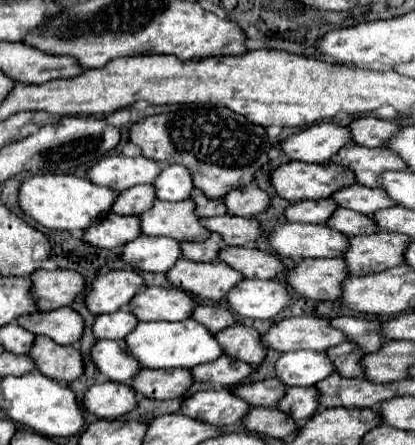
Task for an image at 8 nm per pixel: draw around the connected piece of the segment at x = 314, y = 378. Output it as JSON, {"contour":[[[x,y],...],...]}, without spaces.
{"contour":[[[290,351],[276,363],[276,375],[288,387],[310,387],[334,373],[336,367],[326,353],[318,351]]]}

